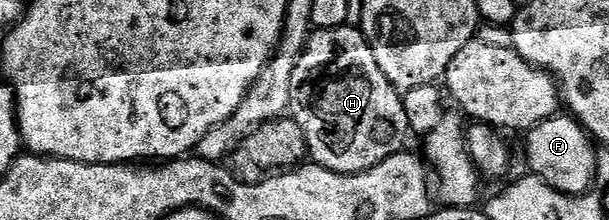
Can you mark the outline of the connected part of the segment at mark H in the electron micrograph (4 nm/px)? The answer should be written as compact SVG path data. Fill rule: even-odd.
M357 27L314 28L310 35L306 37L304 50L299 54L296 66L292 70L292 90L290 91L290 106L288 112L293 120L300 126L300 130L304 130L309 159L313 161L313 163L320 165L321 168L327 168L340 174L356 174L357 172L368 170L380 162L384 162L384 158L401 152L407 147L406 134L408 135L411 129L408 124L408 117L404 112L403 93L394 88L392 82L388 82L388 78L384 78L384 70L374 67L375 62L376 54L371 50L365 34ZM302 75L310 76L310 84L305 84L305 82L302 81Z

